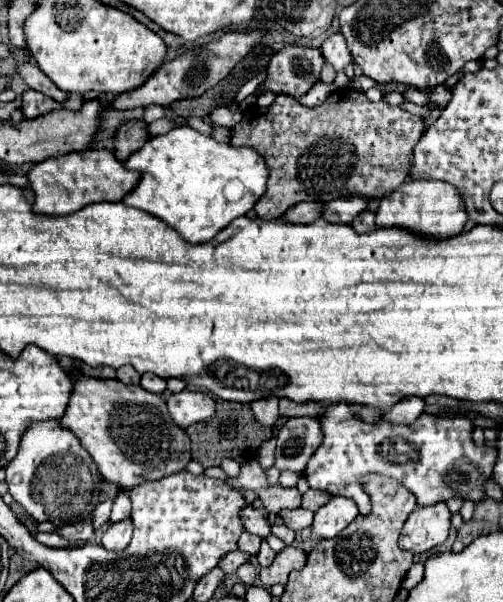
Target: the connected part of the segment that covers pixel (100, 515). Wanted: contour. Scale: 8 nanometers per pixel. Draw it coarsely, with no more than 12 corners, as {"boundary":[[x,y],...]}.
{"boundary":[[113,499],[95,507],[91,521],[95,531],[109,521]]}

